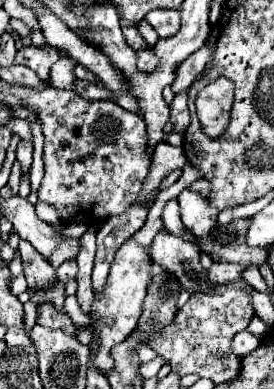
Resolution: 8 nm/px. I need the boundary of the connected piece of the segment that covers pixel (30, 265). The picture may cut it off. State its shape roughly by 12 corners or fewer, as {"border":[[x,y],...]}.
{"border":[[18,243],[30,291],[46,291],[56,281],[54,267]]}

